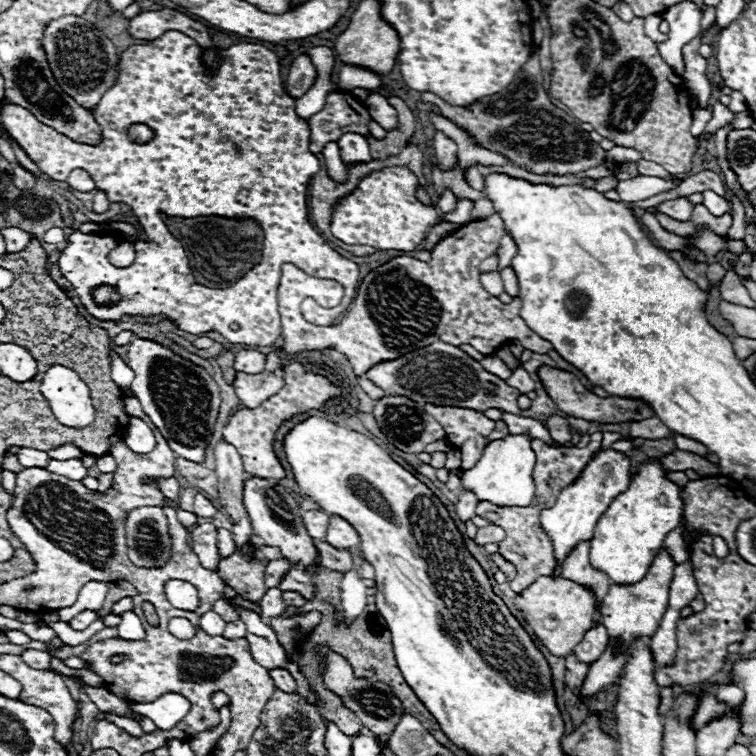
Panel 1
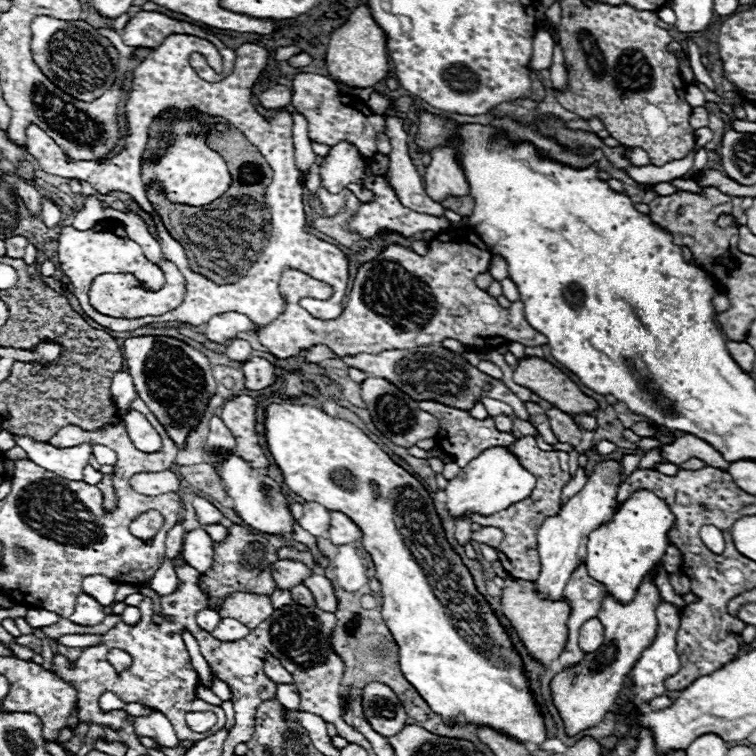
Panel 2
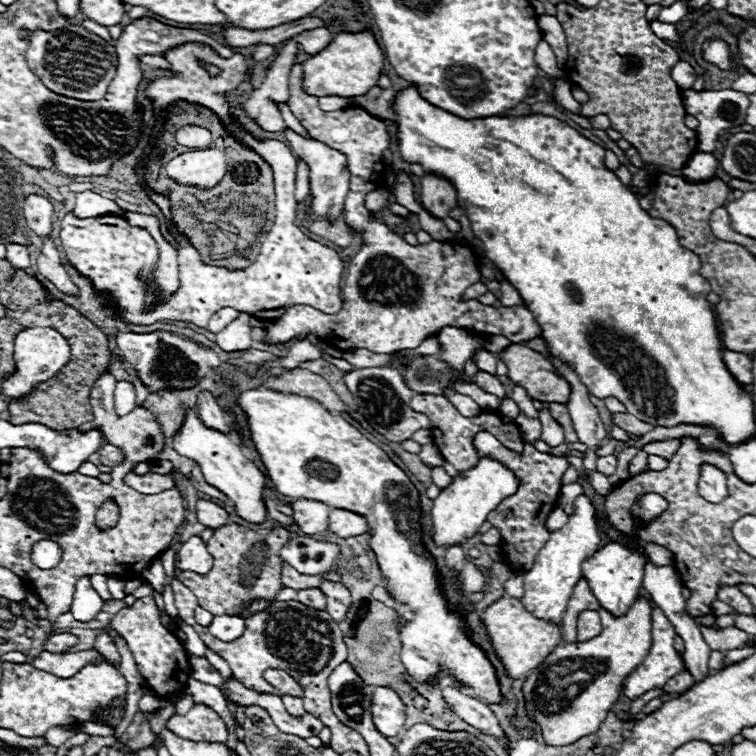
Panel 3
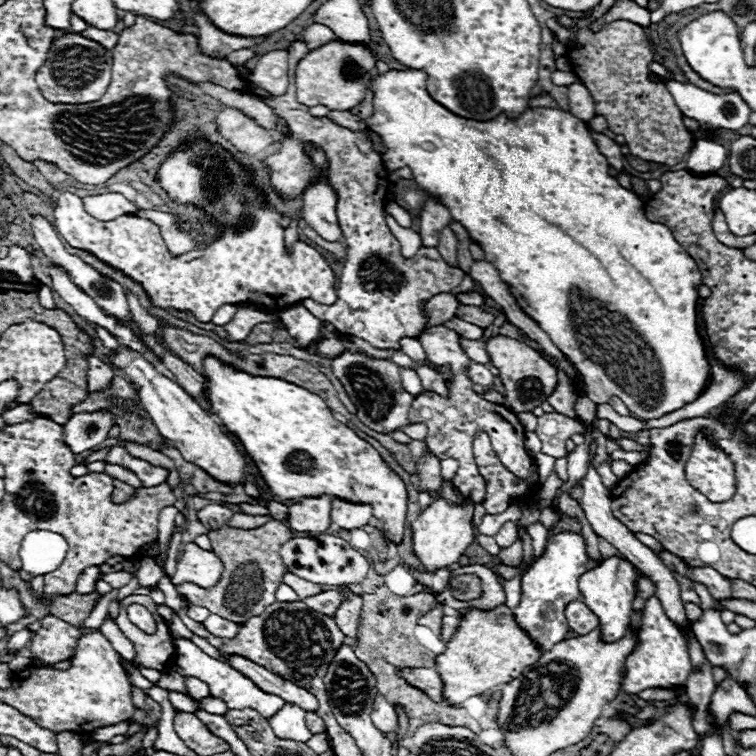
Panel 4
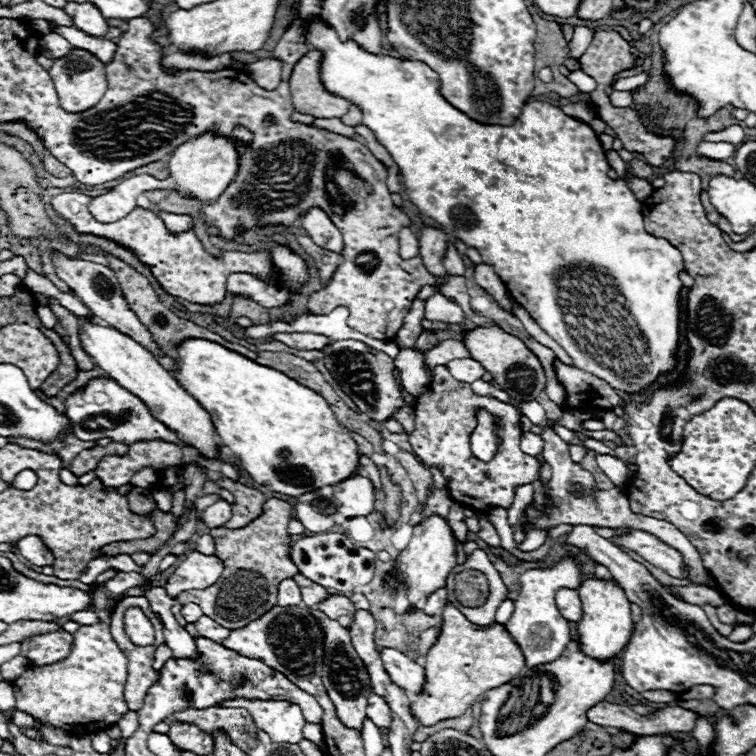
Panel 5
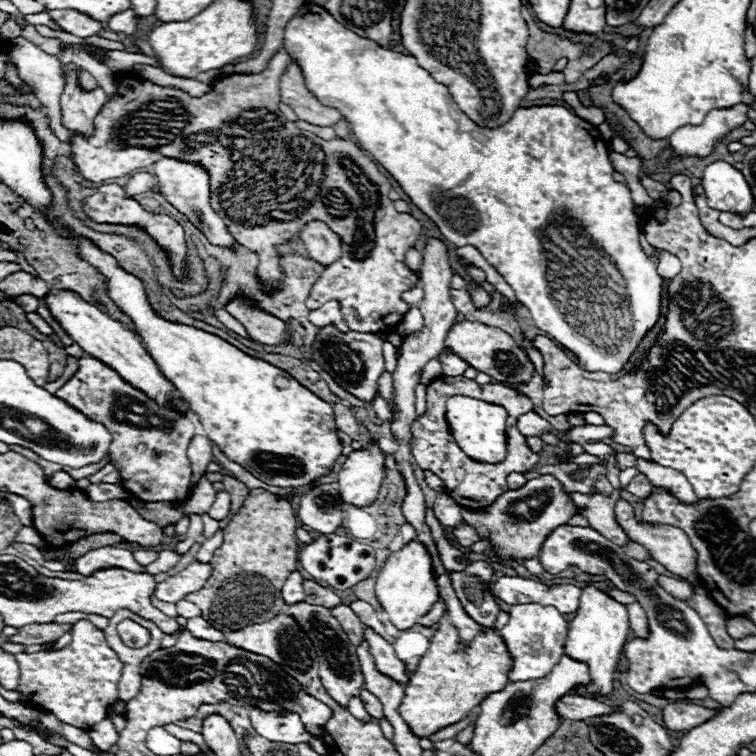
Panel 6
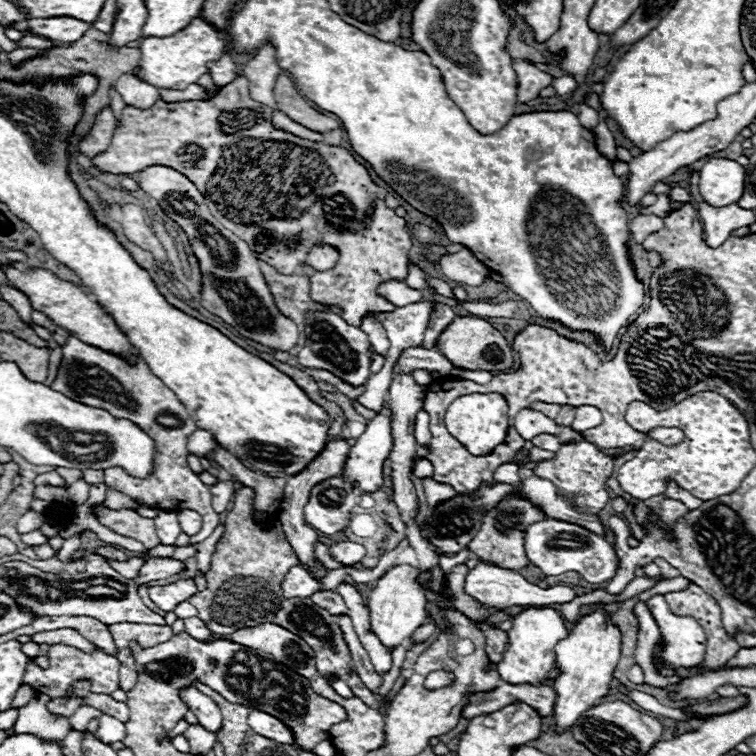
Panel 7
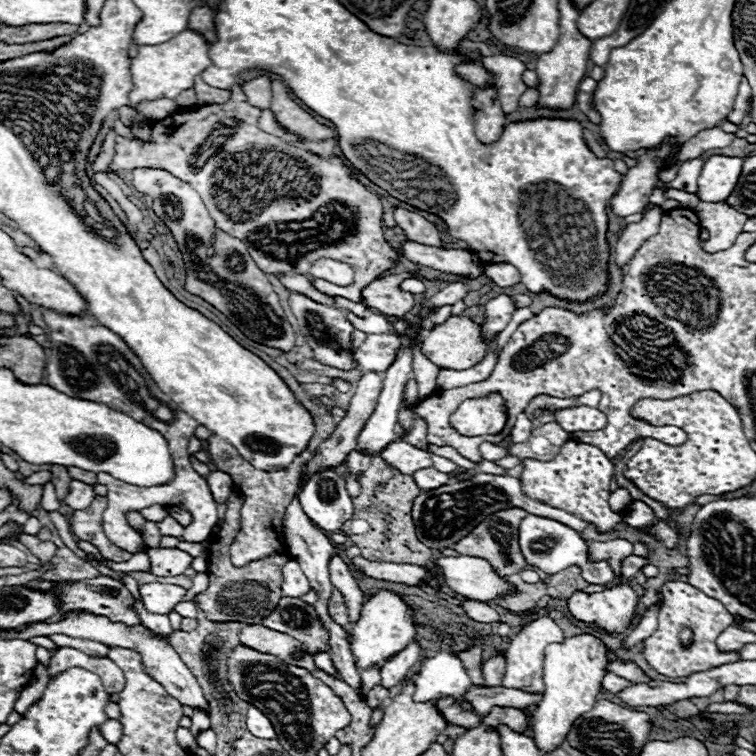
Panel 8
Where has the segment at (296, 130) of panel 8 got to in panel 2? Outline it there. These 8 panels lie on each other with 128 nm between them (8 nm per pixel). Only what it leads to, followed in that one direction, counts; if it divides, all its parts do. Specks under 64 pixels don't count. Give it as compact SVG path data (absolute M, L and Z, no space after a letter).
M356 8L348 22L340 26L328 42L328 50L324 56L328 78L334 82L342 82L354 88L370 88L378 84L388 74L388 52L386 52L386 36L382 28L374 22L370 8Z

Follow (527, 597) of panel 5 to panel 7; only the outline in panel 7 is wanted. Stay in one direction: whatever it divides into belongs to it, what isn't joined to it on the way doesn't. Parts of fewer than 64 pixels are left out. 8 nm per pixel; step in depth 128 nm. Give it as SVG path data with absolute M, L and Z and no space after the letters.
M526 610L512 618L512 630L508 630L508 648L504 652L504 660L498 664L498 674L508 684L544 684L550 670L554 668L554 646L568 636L562 616L556 610Z

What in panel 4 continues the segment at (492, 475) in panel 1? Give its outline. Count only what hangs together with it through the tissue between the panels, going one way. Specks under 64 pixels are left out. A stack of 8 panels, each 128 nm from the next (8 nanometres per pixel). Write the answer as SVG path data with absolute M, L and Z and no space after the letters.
M444 498L434 500L416 522L412 522L412 552L422 562L422 566L432 572L438 568L452 568L458 564L466 546L474 540L474 524L472 524L472 506L464 504L448 504Z

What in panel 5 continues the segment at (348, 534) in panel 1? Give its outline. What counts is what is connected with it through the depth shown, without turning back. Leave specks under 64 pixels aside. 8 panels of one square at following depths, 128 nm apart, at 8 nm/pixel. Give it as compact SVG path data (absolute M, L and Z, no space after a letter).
M360 472L338 482L334 490L334 504L342 516L368 516L374 510L374 484Z

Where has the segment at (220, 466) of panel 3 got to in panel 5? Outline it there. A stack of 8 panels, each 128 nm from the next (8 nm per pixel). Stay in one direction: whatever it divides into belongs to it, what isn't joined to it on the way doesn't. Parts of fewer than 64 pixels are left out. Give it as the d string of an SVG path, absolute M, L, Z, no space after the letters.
M84 318L80 322L80 342L88 356L94 358L96 366L108 372L126 390L134 392L136 396L142 396L142 400L150 404L150 412L154 412L158 420L164 420L168 428L174 428L174 432L178 432L182 440L186 440L186 444L196 446L202 456L216 456L218 440L208 412L200 408L200 404L174 380L174 376L168 370L164 370L158 364L158 360L144 346L140 346L136 340L122 334L120 330L100 326L90 318Z

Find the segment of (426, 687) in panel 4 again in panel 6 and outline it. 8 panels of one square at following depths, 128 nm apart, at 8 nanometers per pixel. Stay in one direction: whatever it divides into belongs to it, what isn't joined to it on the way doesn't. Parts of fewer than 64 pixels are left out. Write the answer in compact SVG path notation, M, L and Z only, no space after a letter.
M370 626L364 628L364 638L370 646L370 654L374 656L374 664L378 668L378 672L384 672L386 676L398 680L400 684L406 684L410 680L410 676L406 674L404 664L398 660L394 646L388 644L380 634L376 634Z

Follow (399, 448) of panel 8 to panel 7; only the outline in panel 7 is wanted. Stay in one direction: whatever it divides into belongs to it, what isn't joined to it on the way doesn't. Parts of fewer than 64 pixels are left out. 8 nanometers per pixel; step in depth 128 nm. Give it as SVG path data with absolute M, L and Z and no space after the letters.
M416 456L416 458L414 458L412 474L414 474L414 476L418 476L418 478L432 476L432 462L430 462L430 460L424 460L424 458L420 458L420 456Z

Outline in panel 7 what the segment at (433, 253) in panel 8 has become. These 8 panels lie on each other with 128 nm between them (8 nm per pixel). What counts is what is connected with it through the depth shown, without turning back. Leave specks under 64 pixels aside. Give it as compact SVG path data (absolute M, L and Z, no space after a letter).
M466 248L456 254L440 256L438 266L446 278L468 286L480 286L488 274L488 268Z

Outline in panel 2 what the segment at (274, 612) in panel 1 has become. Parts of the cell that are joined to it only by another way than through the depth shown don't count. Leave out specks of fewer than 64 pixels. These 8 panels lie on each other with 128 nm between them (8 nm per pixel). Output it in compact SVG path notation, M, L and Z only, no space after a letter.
M274 590L274 592L270 594L270 598L272 598L274 608L282 608L282 606L286 606L286 604L292 604L292 594L290 594L290 590Z

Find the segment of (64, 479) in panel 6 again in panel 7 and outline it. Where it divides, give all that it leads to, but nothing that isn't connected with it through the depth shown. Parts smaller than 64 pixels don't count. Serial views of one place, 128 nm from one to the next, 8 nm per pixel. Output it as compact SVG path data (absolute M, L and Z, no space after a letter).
M46 472L46 474L38 474L34 478L34 484L40 486L40 484L52 484L52 486L64 486L64 480L56 474L56 472Z

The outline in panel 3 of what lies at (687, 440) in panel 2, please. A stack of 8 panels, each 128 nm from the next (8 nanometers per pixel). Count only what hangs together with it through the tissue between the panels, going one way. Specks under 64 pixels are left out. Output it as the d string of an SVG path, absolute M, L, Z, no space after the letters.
M680 440L650 442L650 444L646 444L642 450L644 450L646 454L656 454L656 456L662 456L662 458L670 458L670 454L678 450L678 444L680 444Z

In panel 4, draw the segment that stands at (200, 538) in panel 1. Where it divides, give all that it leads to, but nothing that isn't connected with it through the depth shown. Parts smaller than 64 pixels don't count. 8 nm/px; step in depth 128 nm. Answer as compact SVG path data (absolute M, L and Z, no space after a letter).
M190 542L184 546L184 552L178 560L172 584L178 586L184 582L192 582L200 588L210 588L220 580L222 572L224 564L214 552L202 550L194 542Z

